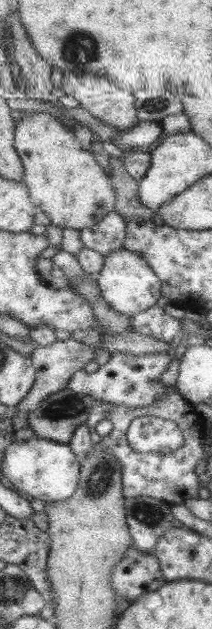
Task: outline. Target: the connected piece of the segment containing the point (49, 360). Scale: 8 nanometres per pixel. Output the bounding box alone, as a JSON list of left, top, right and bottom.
[16,338,96,415]

